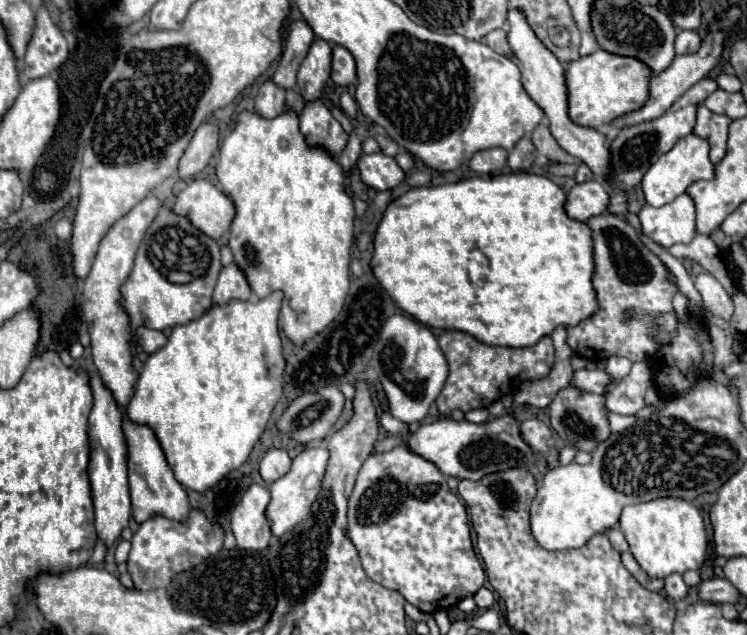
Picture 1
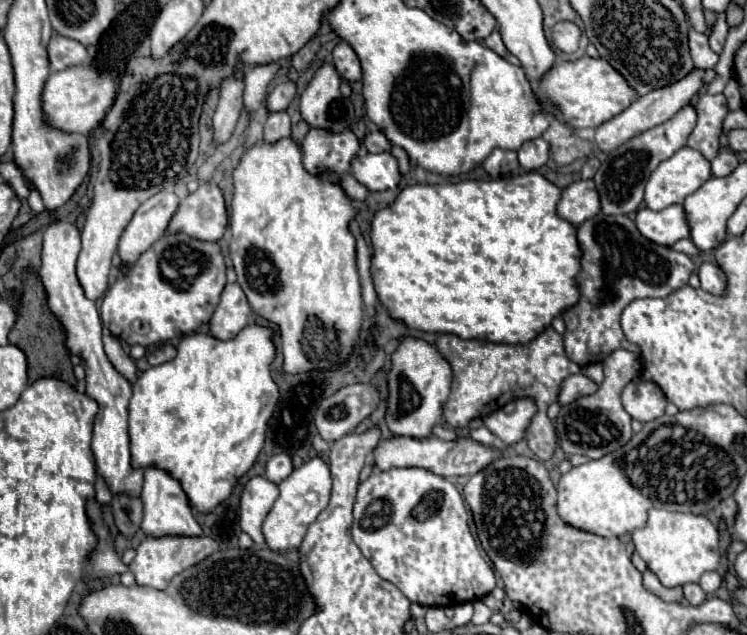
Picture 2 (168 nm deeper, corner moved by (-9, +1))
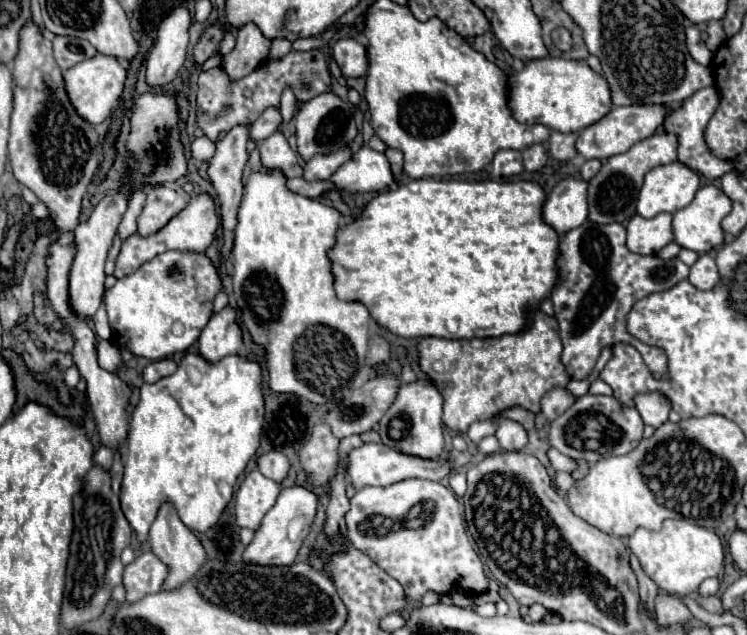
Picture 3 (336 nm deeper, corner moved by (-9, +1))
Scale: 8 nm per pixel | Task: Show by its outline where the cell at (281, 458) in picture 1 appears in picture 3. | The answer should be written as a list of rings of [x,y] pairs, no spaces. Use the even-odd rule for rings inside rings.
[[[269,451],[257,459],[257,469],[275,483],[281,483],[289,471],[289,459],[281,451]]]

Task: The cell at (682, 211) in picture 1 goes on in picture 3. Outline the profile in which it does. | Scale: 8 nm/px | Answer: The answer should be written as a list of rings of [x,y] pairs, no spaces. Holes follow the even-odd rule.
[[[635,215],[627,225],[627,249],[639,255],[655,255],[661,251],[673,241],[671,219],[673,215],[657,215],[655,219]]]

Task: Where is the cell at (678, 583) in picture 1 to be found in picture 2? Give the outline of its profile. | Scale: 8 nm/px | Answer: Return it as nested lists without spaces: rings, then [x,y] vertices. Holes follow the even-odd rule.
[[[687,583],[687,585],[683,585],[683,595],[685,595],[685,599],[687,599],[691,605],[701,605],[701,603],[705,601],[705,597],[707,597],[697,583]]]

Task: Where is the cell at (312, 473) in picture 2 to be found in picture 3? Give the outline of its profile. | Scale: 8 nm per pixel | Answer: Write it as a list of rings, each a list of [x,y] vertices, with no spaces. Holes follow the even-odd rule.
[[[289,487],[283,489],[271,507],[271,511],[261,519],[259,529],[255,531],[253,541],[247,545],[243,553],[243,563],[259,563],[265,567],[279,567],[279,565],[291,565],[297,557],[297,551],[303,543],[303,539],[309,533],[309,527],[315,519],[317,511],[317,497],[305,489],[305,487]]]

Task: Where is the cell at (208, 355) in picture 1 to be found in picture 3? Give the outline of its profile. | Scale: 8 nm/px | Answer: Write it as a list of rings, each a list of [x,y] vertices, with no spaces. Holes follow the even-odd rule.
[[[185,355],[179,369],[155,385],[141,385],[141,401],[133,409],[121,509],[139,543],[149,539],[149,527],[163,503],[171,503],[185,527],[205,533],[233,497],[235,481],[259,447],[263,429],[261,367],[237,355],[207,363],[201,355]]]

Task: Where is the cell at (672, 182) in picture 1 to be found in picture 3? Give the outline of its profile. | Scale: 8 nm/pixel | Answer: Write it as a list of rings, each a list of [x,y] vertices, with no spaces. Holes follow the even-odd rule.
[[[673,161],[659,165],[645,175],[639,191],[637,213],[645,219],[657,213],[673,213],[687,207],[699,189],[699,175],[687,165]]]

